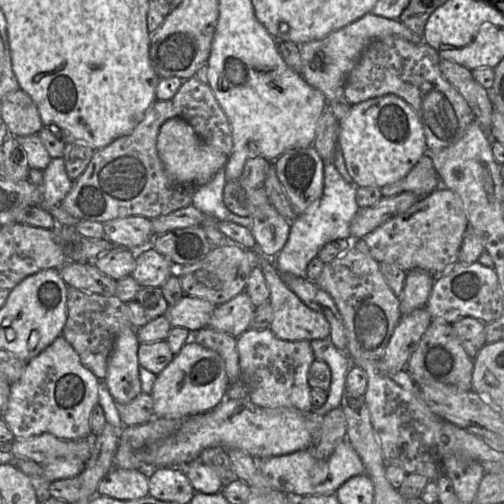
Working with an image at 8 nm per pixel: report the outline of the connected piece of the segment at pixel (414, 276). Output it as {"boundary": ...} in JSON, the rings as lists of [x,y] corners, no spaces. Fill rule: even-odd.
{"boundary":[[[424,269],[407,272],[403,292],[399,298],[401,315],[426,307],[437,276]]]}

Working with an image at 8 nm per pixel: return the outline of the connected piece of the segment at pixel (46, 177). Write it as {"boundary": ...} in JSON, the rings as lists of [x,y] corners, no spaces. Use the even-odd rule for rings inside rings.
{"boundary":[[[52,158],[43,170],[42,197],[48,207],[60,205],[73,181],[68,177],[64,158]]]}

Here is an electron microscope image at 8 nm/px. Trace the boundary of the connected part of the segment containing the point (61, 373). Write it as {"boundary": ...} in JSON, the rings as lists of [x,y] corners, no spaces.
{"boundary":[[[60,335],[29,360],[19,380],[10,384],[8,407],[2,418],[17,439],[45,433],[61,440],[92,438],[90,416],[98,404],[99,382]]]}

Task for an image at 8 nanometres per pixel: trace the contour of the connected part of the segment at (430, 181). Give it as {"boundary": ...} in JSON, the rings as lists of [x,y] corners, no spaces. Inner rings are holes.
{"boundary":[[[426,153],[401,180],[381,188],[382,197],[392,197],[402,193],[414,193],[423,197],[442,186],[429,153]]]}

